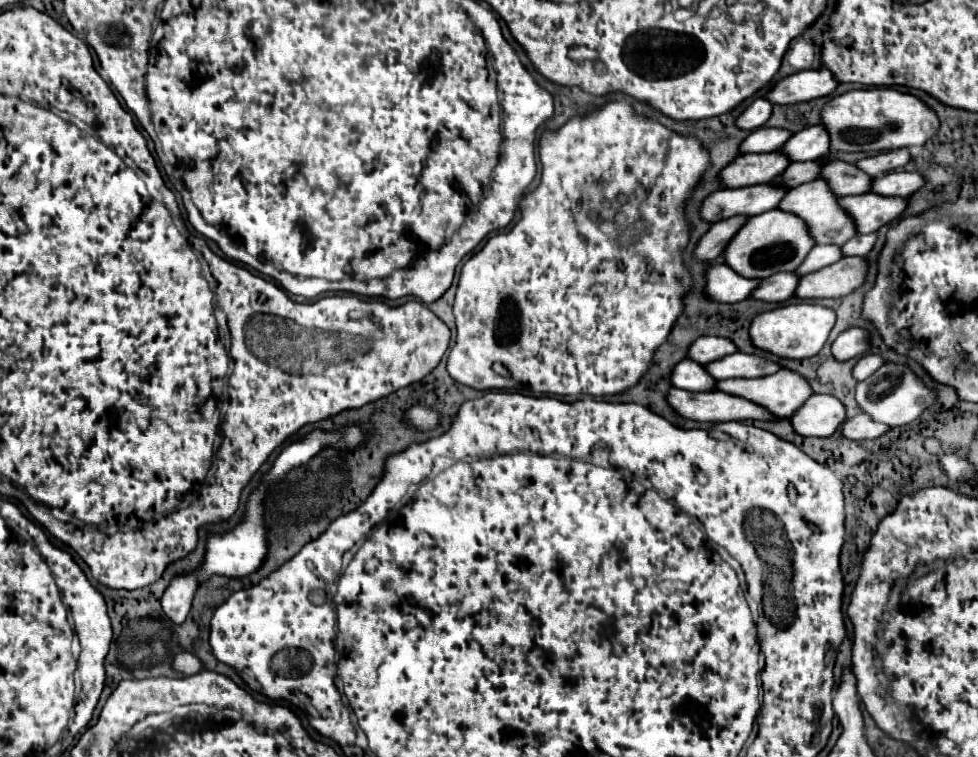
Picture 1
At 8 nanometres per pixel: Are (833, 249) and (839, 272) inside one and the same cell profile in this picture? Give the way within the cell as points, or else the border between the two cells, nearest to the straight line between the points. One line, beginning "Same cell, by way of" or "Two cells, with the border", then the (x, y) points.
Two cells, with the border (801, 276), (806, 276), (811, 272), (818, 272), (821, 268), (835, 264), (835, 262), (844, 257)

